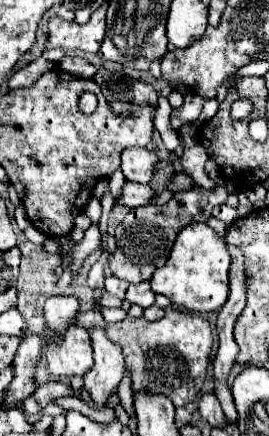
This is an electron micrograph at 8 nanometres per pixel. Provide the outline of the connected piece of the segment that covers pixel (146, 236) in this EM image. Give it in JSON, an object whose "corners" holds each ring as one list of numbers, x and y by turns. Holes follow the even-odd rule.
{"corners":[[218,184,214,190,202,190,194,188,188,192,174,194,172,200,164,206,142,206,132,208,124,220,116,226,116,252,110,258,110,272,130,284,138,284,142,280,150,280,154,270,164,266,172,242,180,228,192,224,192,222,206,222,212,216,212,208,218,204,224,204,228,198,228,188,224,184],[168,242,168,252,166,252]]}

